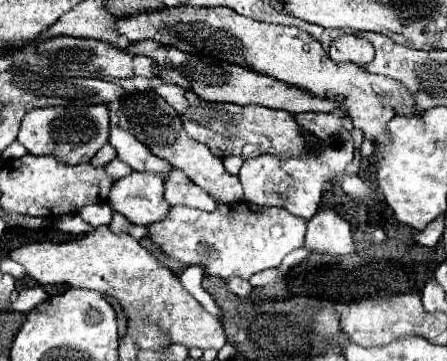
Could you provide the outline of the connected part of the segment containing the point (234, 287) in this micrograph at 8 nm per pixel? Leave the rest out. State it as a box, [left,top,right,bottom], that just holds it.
[227,279,253,297]

